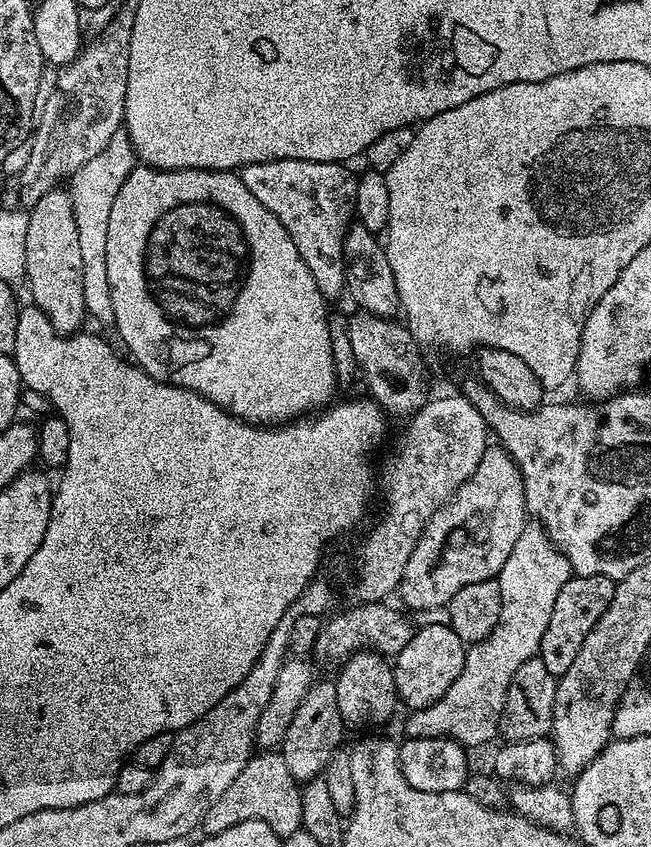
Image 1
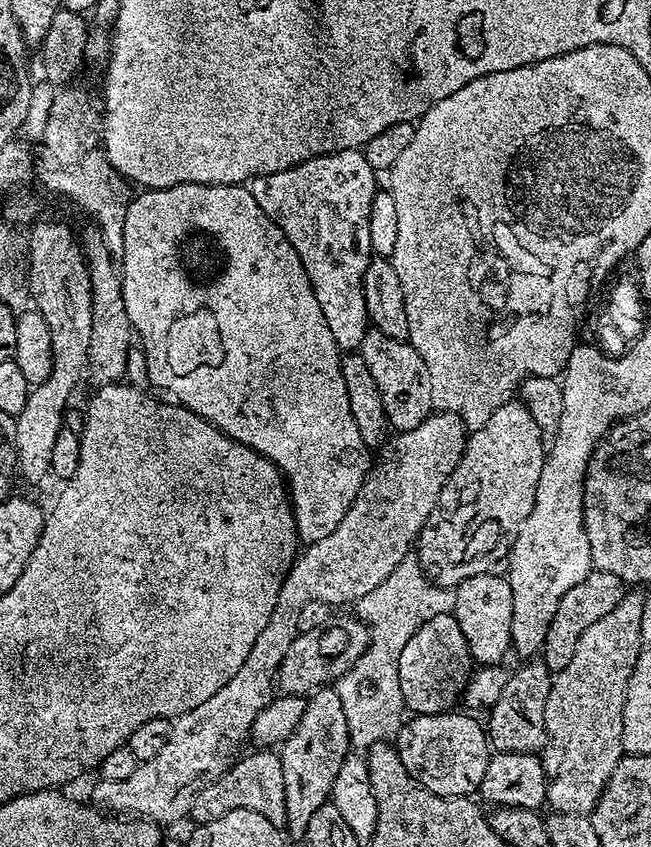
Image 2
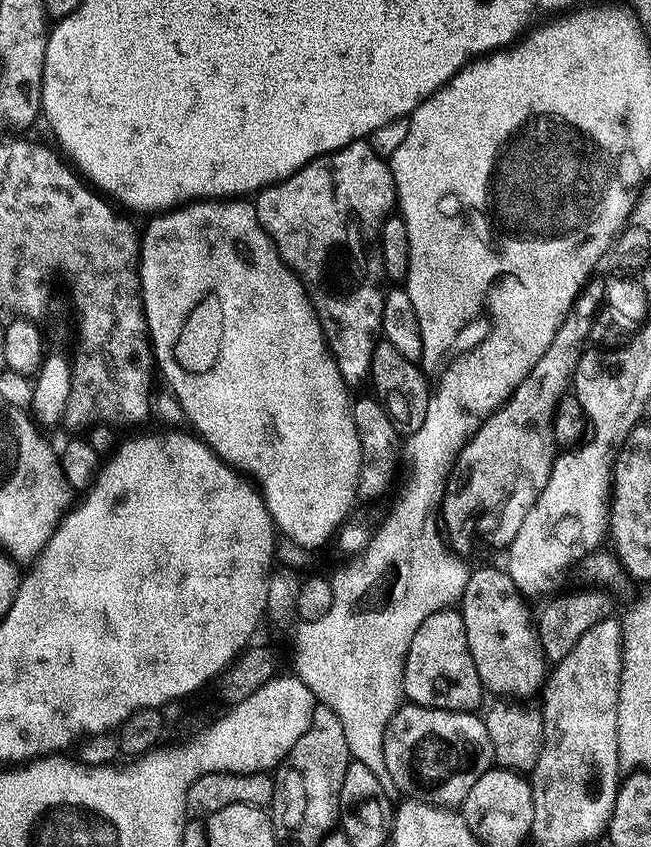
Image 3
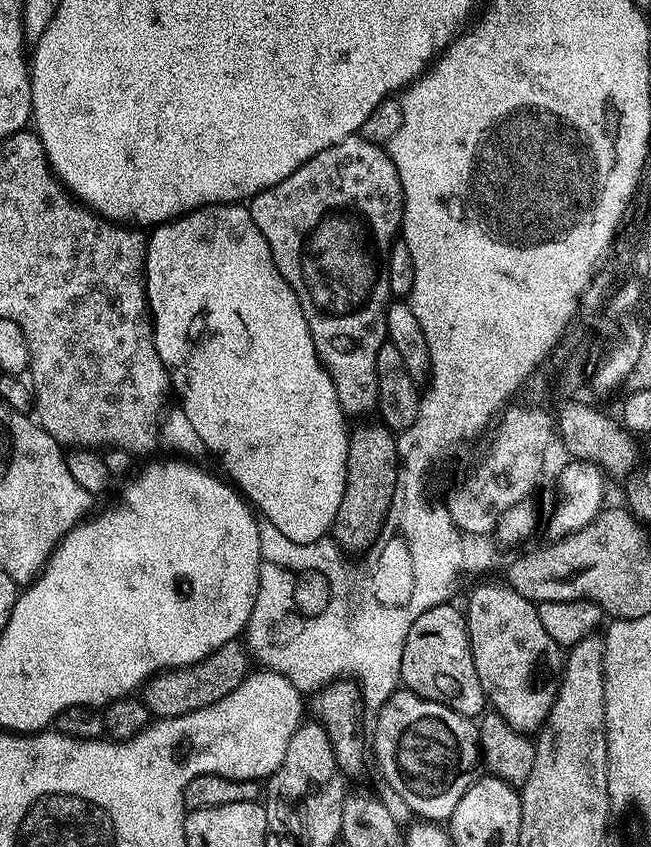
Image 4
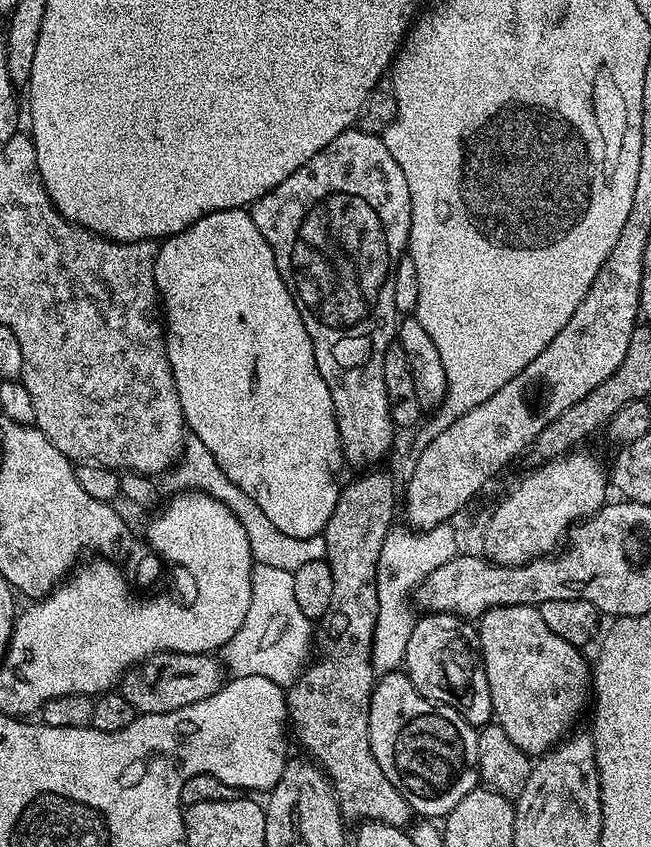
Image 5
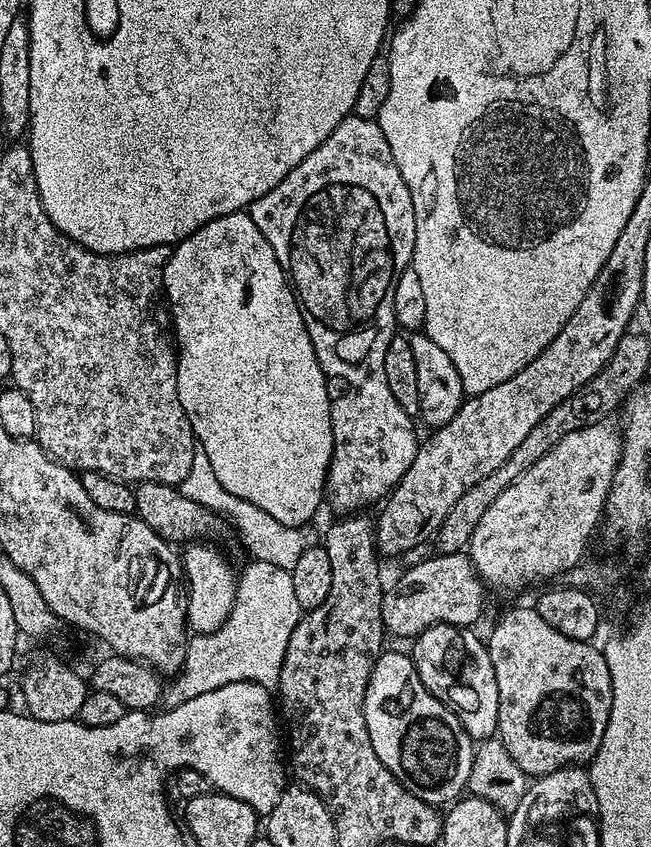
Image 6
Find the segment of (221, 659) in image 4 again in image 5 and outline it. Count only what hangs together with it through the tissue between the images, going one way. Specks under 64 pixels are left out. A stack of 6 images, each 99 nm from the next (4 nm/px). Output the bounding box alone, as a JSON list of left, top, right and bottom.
[118,653,224,715]

